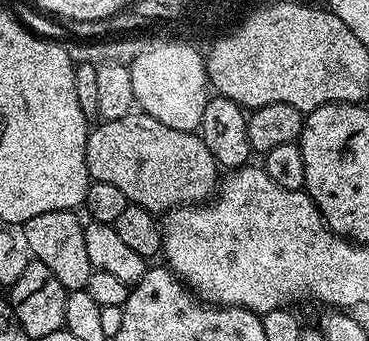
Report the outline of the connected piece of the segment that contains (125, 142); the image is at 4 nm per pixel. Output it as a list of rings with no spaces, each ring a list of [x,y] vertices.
[[[135,110],[129,116],[102,120],[90,128],[86,139],[86,165],[91,181],[99,180],[117,186],[131,204],[155,214],[165,214],[174,208],[209,201],[220,183],[220,165],[212,158],[201,135],[184,130],[172,130],[144,111]]]

